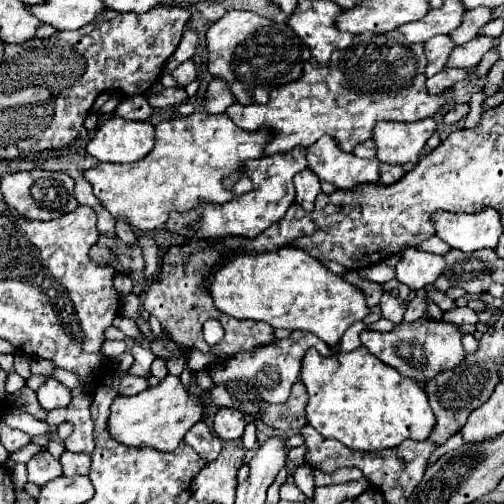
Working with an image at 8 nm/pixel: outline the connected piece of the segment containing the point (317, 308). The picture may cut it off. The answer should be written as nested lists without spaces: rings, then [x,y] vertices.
[[[280,248],[276,252],[238,254],[230,258],[208,286],[214,306],[238,320],[258,320],[272,328],[306,330],[334,348],[348,326],[370,314],[360,288],[332,274],[302,248]]]

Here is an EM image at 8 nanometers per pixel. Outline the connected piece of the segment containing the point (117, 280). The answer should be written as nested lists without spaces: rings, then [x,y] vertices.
[[[116,274],[113,283],[115,290],[121,297],[127,296],[133,291],[133,281],[126,274]]]

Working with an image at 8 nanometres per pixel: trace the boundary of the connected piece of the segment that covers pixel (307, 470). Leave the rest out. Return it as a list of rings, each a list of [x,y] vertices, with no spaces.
[[[310,466],[296,468],[296,472],[294,472],[294,484],[304,492],[304,496],[306,496],[306,498],[312,498],[312,494],[314,494],[312,468],[310,468]]]

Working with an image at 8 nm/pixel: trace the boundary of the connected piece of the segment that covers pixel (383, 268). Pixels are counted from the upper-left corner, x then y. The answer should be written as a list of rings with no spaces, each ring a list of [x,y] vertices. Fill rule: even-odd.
[[[378,262],[378,264],[372,264],[368,268],[362,268],[360,270],[360,276],[364,280],[370,280],[370,282],[376,282],[376,284],[384,284],[388,280],[394,278],[394,268],[386,266],[384,262]]]

